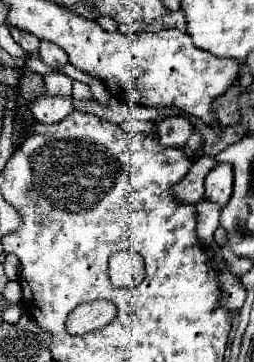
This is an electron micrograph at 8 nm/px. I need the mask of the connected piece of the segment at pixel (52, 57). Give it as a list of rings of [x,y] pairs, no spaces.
[[[46,39],[40,41],[38,53],[40,53],[40,59],[42,59],[46,65],[50,65],[52,69],[58,69],[58,67],[62,67],[62,65],[68,63],[68,55],[64,53],[64,49],[60,49],[58,45],[54,45],[54,43],[46,41]]]

